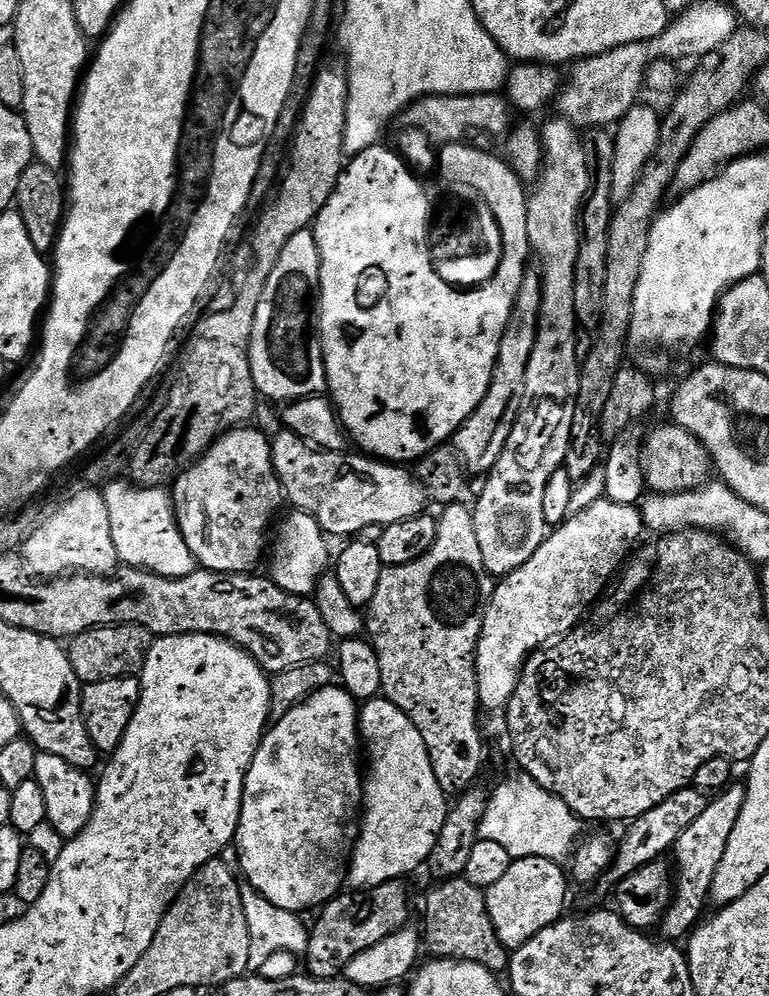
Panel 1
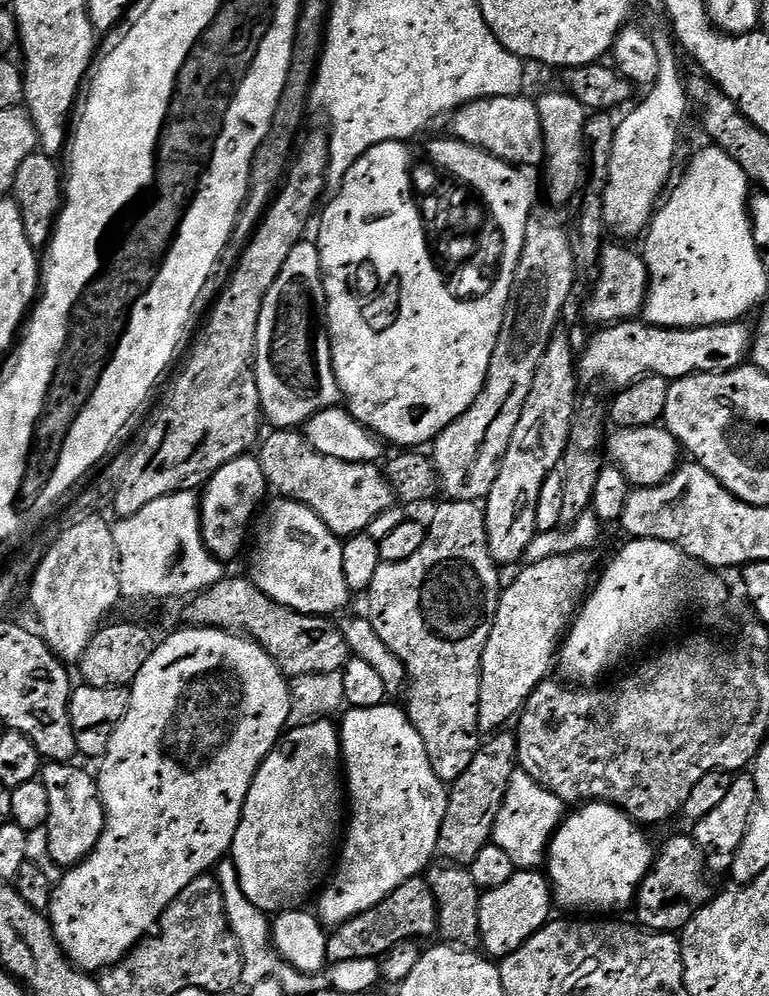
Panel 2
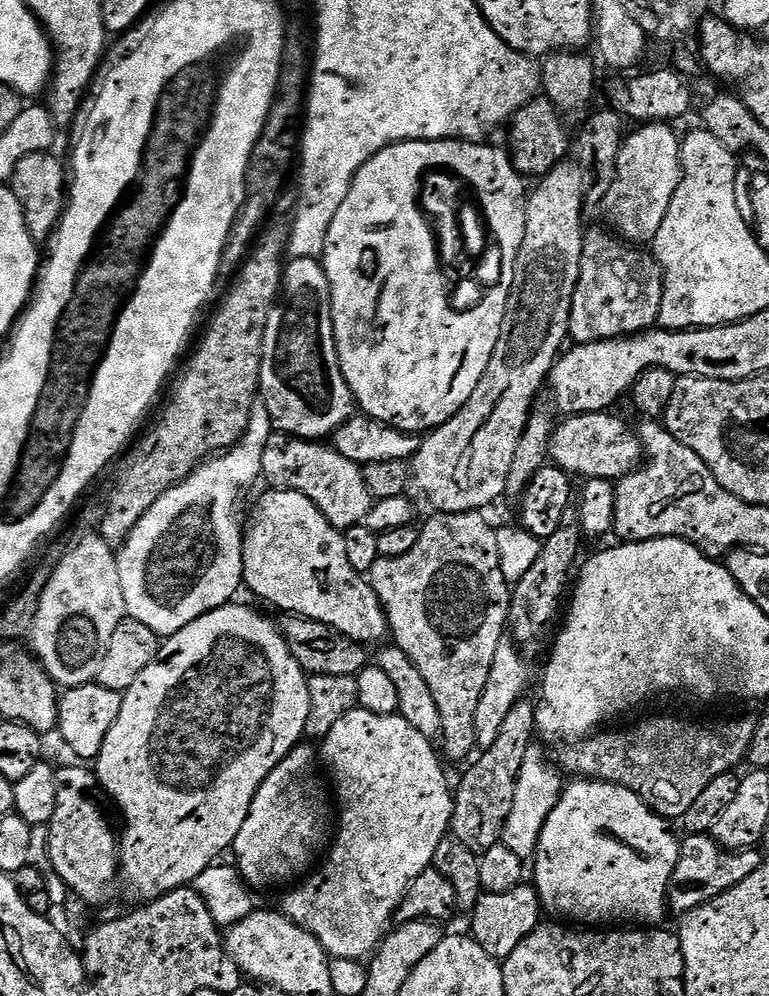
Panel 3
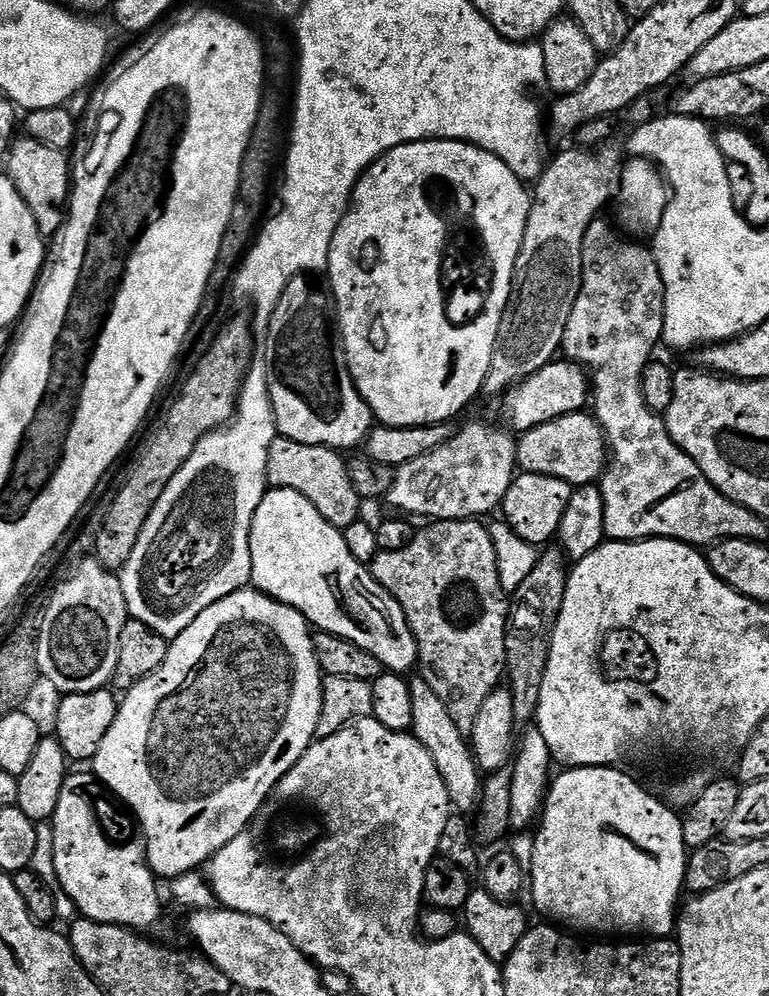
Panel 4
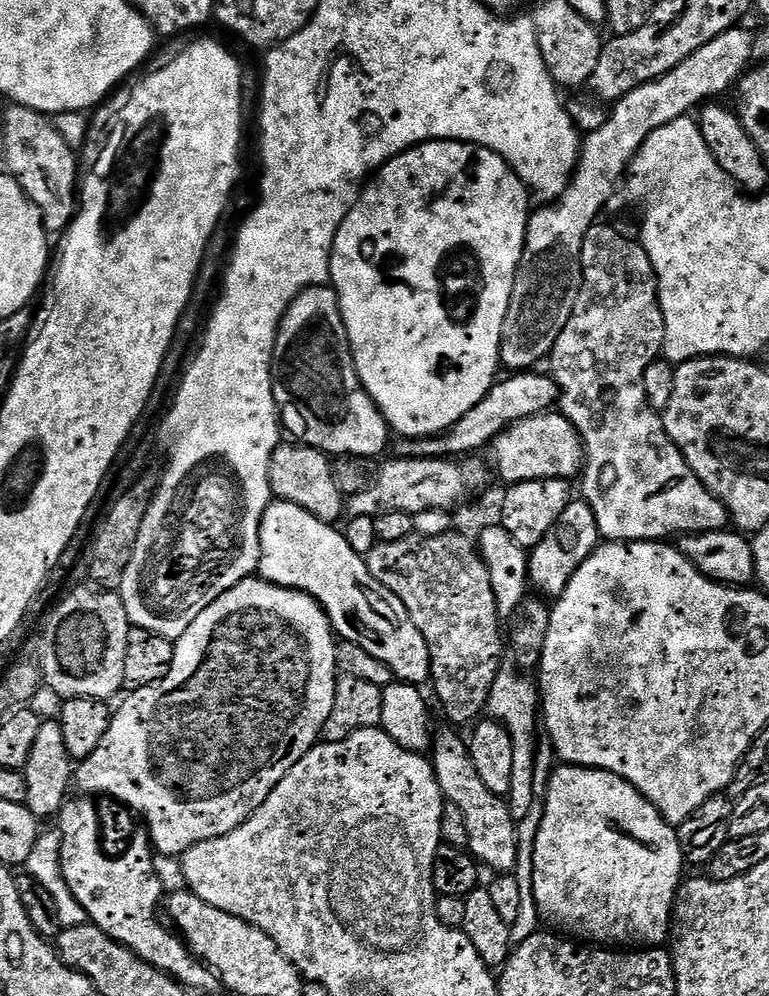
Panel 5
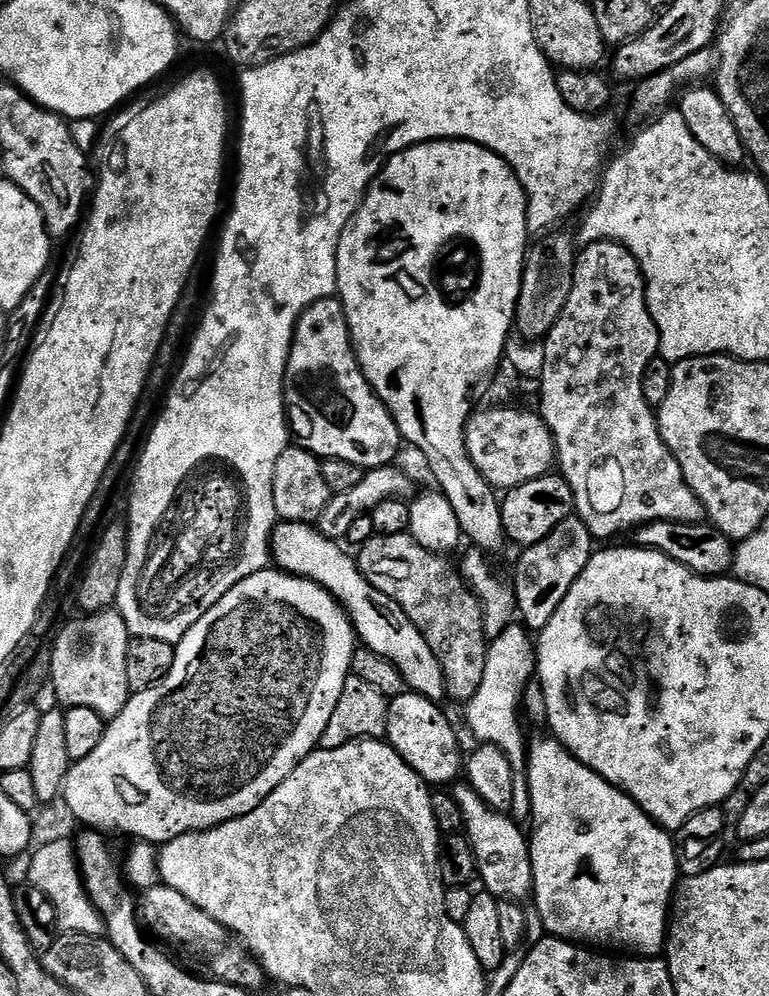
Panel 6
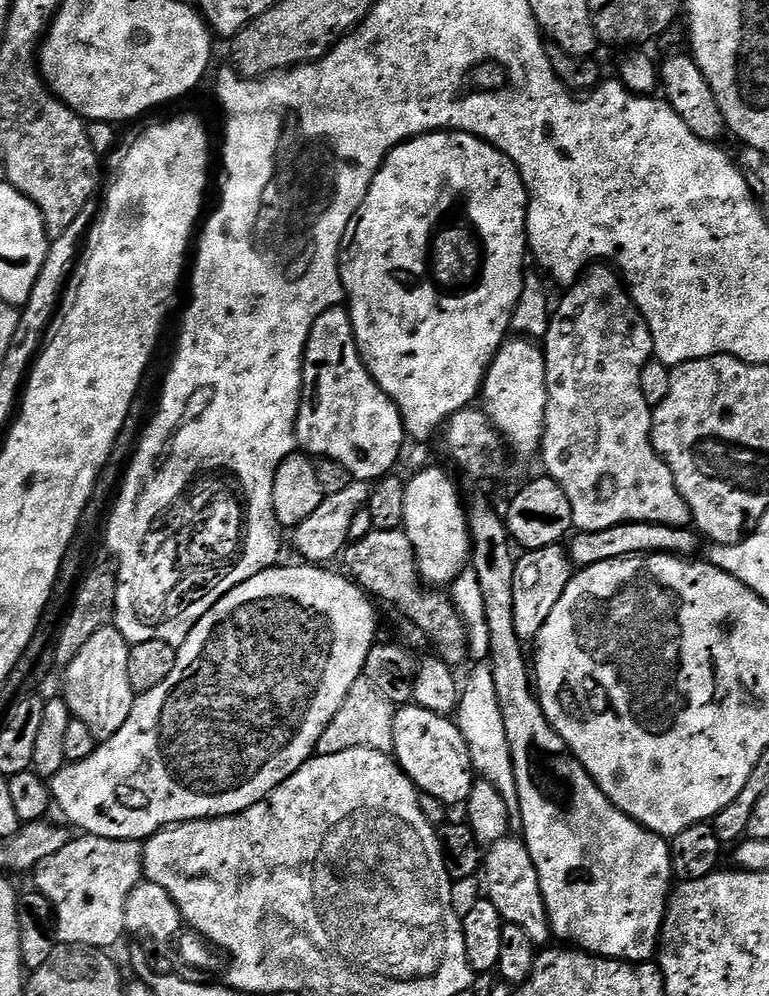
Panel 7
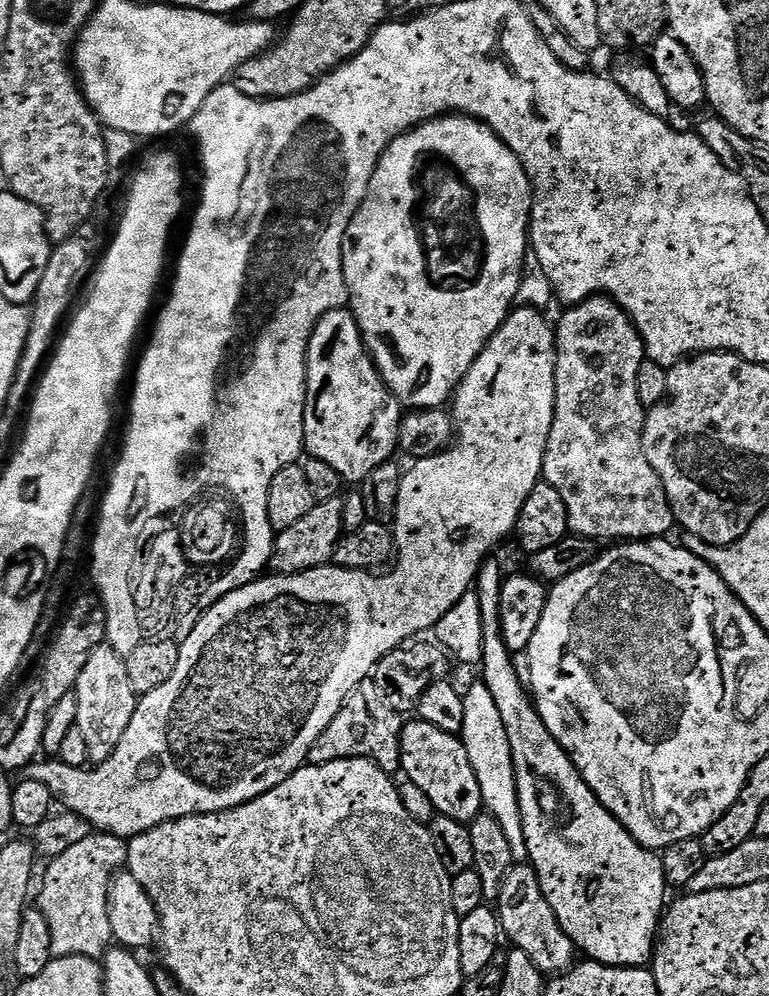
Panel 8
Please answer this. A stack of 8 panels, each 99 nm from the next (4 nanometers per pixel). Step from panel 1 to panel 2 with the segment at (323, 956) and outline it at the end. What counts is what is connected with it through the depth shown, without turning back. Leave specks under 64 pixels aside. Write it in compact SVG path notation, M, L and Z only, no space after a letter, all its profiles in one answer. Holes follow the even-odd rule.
M423 875L410 878L398 886L380 904L350 918L344 924L335 925L328 932L328 960L341 964L351 960L376 960L387 955L400 943L415 941L416 936L437 935L436 897Z

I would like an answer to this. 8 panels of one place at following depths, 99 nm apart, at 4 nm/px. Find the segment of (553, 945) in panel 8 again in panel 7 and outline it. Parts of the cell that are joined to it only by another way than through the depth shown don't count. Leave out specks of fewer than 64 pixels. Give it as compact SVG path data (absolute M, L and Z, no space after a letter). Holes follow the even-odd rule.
M509 834L503 840L487 845L482 856L482 880L486 885L486 899L498 910L505 924L519 926L525 931L533 944L544 946L547 940L553 939L552 927L548 921L546 902L542 898L542 890L538 882L538 870L534 866L534 858L530 858L530 850L523 839Z

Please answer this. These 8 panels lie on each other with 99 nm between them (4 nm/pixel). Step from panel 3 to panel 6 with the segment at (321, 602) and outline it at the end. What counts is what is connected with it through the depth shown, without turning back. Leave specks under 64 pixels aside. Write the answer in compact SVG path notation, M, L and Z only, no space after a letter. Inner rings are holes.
M280 522L272 531L270 556L279 571L313 580L315 584L326 589L352 619L352 626L356 629L359 643L363 647L374 650L374 654L382 654L387 656L390 662L394 662L394 666L398 666L402 674L405 685L411 691L428 700L443 701L446 696L446 682L442 674L442 666L438 658L434 658L434 650L430 650L418 626L414 626L414 622L406 618L398 602L386 598L386 594L379 592L361 574L359 563L353 557L351 560L340 547L337 541L323 536L319 527L312 524Z

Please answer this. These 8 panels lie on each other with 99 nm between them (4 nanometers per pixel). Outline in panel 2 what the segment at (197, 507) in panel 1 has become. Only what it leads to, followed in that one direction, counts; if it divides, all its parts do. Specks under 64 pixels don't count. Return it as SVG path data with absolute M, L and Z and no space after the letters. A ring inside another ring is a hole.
M250 454L232 459L220 467L203 485L200 505L200 533L209 552L221 562L229 562L244 548L252 515L256 512L265 494L268 494L268 480L257 457Z

